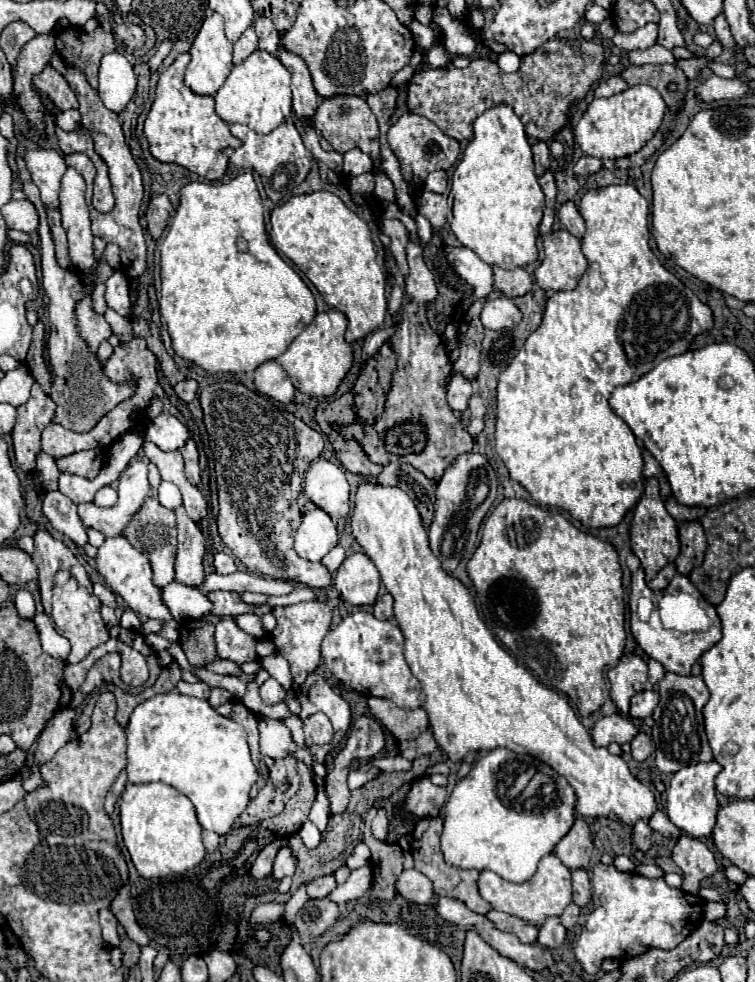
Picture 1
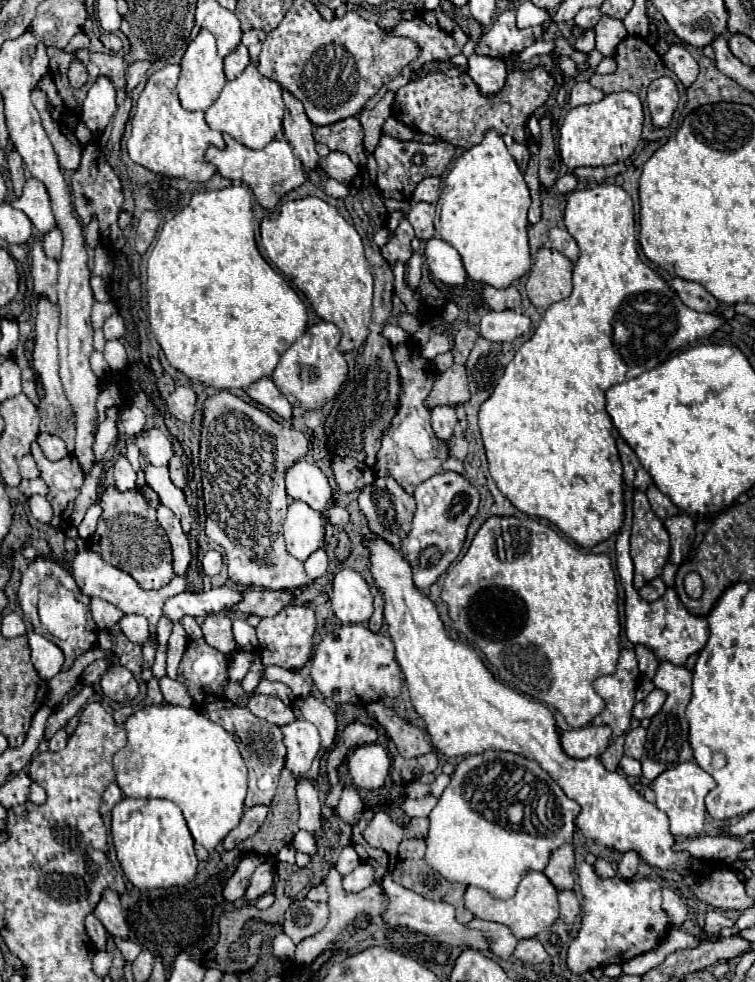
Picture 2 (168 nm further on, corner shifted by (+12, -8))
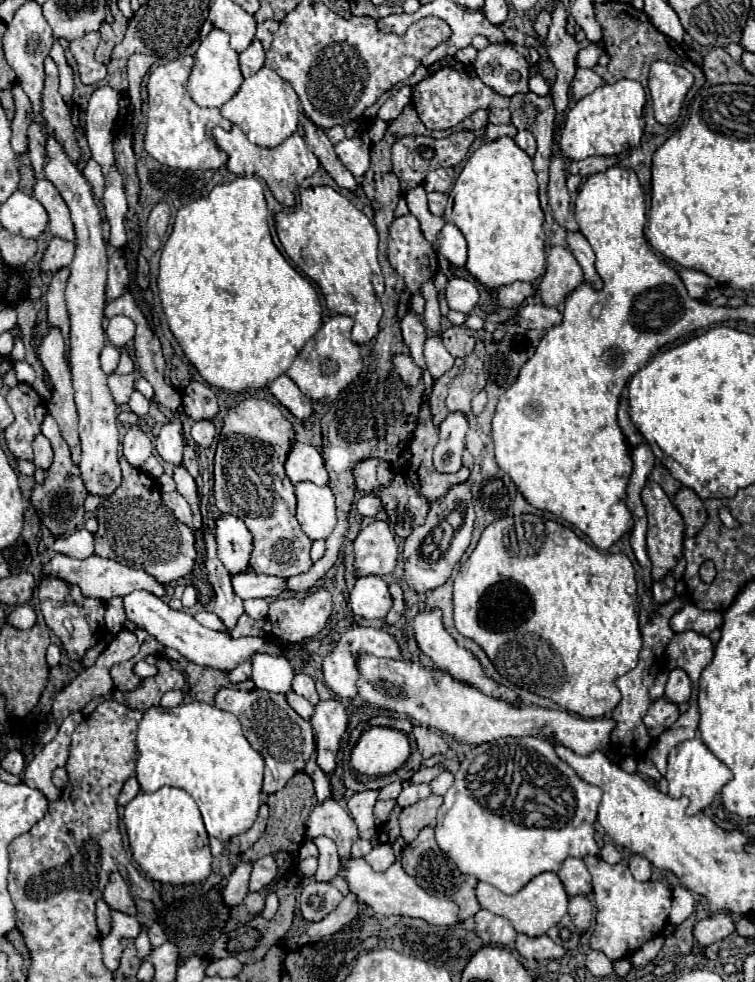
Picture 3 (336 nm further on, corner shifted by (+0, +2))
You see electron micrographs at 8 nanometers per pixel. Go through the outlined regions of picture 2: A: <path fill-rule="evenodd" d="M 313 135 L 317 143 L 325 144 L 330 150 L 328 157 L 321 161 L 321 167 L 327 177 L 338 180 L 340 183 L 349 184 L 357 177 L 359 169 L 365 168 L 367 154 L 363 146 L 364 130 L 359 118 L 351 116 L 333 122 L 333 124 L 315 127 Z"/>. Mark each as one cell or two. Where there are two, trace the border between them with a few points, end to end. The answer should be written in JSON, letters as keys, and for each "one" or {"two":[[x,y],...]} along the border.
{"A":{"two":[[330,152],[343,151],[359,168]]}}

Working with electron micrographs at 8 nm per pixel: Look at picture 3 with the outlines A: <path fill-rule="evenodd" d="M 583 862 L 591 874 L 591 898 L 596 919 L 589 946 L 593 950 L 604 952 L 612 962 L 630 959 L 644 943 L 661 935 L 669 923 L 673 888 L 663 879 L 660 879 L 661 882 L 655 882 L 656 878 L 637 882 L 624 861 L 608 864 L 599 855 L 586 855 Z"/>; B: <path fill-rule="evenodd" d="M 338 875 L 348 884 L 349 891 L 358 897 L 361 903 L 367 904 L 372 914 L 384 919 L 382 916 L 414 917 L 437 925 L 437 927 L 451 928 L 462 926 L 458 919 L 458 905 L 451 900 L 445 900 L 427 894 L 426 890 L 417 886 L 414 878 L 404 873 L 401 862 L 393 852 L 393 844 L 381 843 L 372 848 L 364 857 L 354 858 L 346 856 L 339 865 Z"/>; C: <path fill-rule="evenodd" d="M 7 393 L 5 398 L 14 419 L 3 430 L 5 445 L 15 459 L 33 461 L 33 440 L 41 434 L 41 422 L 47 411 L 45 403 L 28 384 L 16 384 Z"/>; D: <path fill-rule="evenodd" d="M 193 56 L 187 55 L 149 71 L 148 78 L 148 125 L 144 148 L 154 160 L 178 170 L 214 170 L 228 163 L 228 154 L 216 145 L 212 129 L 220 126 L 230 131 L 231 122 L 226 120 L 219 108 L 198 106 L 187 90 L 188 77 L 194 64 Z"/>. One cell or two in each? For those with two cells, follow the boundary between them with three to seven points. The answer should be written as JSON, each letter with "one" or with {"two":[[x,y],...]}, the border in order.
{"A":"one","B":{"two":[[363,857],[378,871],[386,869],[394,861],[397,861]]},"C":"one","D":"one"}

